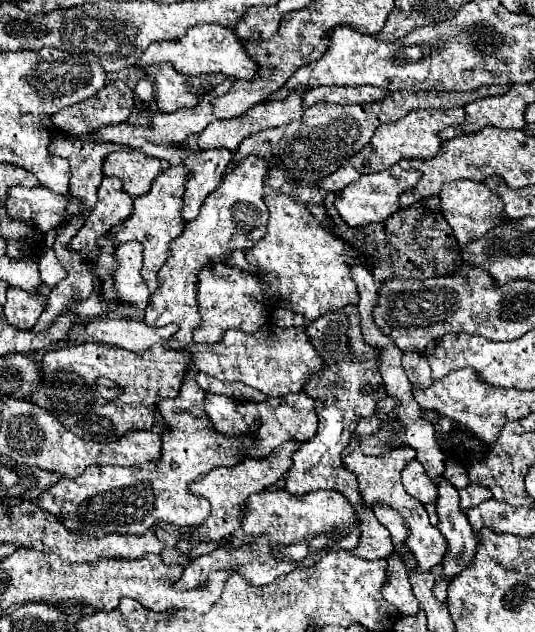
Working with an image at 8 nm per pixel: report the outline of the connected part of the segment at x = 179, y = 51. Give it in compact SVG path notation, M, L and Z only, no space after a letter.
M200 24L200 26L190 28L178 40L164 40L164 42L150 44L148 50L144 52L144 56L140 58L138 68L144 70L148 64L162 64L162 62L174 64L174 68L184 76L220 72L224 76L252 80L258 70L258 64L244 52L244 46L236 38L236 34L230 28L224 28L220 24Z

